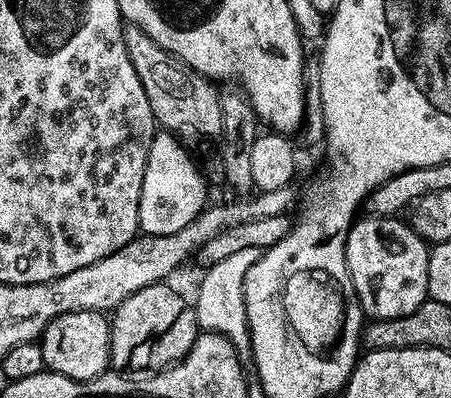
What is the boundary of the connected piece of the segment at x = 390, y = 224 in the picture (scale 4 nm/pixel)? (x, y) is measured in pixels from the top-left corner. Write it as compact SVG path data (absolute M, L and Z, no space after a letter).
M367 214L356 219L347 235L347 269L364 317L376 320L401 318L413 314L413 310L429 298L427 275L431 254L428 241L416 234L406 219L401 219L394 215Z

